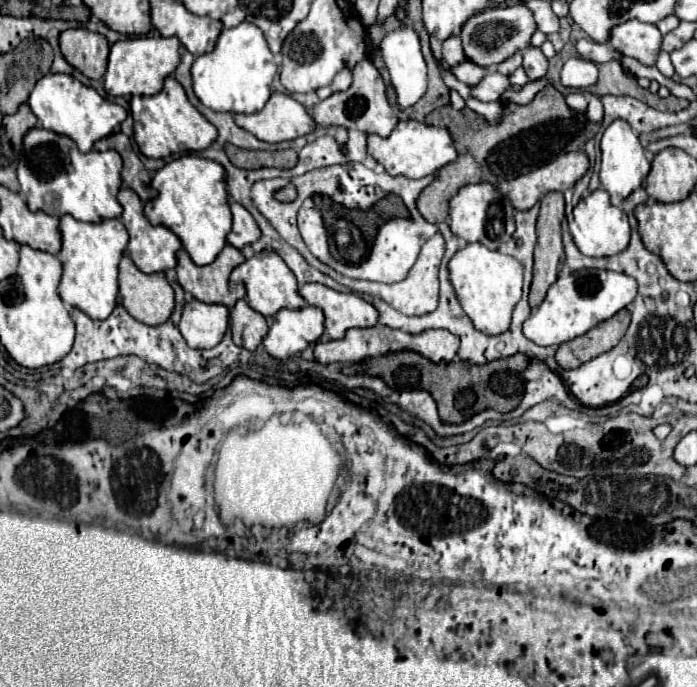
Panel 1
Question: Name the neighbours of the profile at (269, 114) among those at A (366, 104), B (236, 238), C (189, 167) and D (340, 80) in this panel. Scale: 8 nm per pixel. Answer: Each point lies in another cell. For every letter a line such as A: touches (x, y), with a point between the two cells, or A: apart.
A: touches (313, 119)
B: apart
C: apart
D: apart

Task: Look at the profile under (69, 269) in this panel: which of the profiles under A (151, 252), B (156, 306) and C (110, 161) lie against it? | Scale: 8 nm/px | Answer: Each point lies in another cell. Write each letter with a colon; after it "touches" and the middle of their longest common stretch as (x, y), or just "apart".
A: touches (126, 231)
B: touches (117, 278)
C: touches (88, 221)

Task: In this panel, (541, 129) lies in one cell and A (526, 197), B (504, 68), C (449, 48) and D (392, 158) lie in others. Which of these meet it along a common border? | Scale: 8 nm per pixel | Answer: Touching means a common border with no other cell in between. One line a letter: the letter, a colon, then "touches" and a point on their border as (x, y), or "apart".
A: touches (544, 164)
B: apart
C: apart
D: touches (452, 139)

